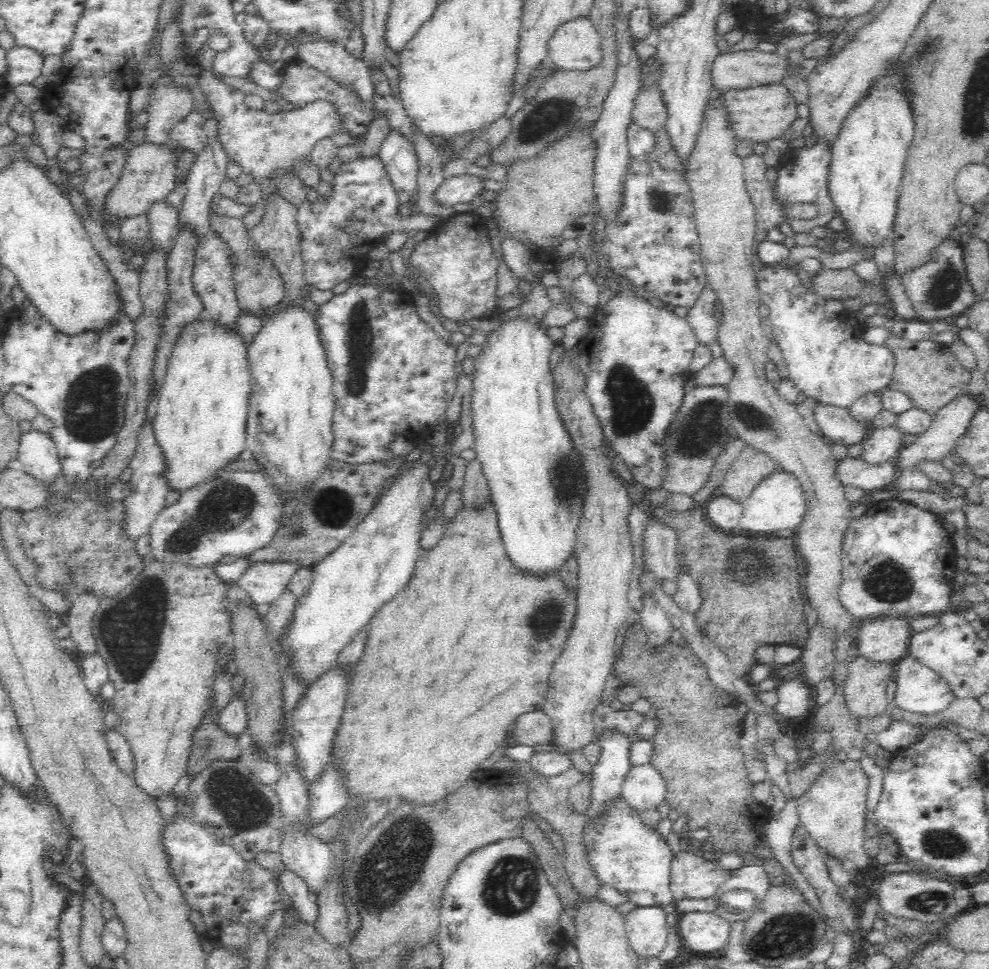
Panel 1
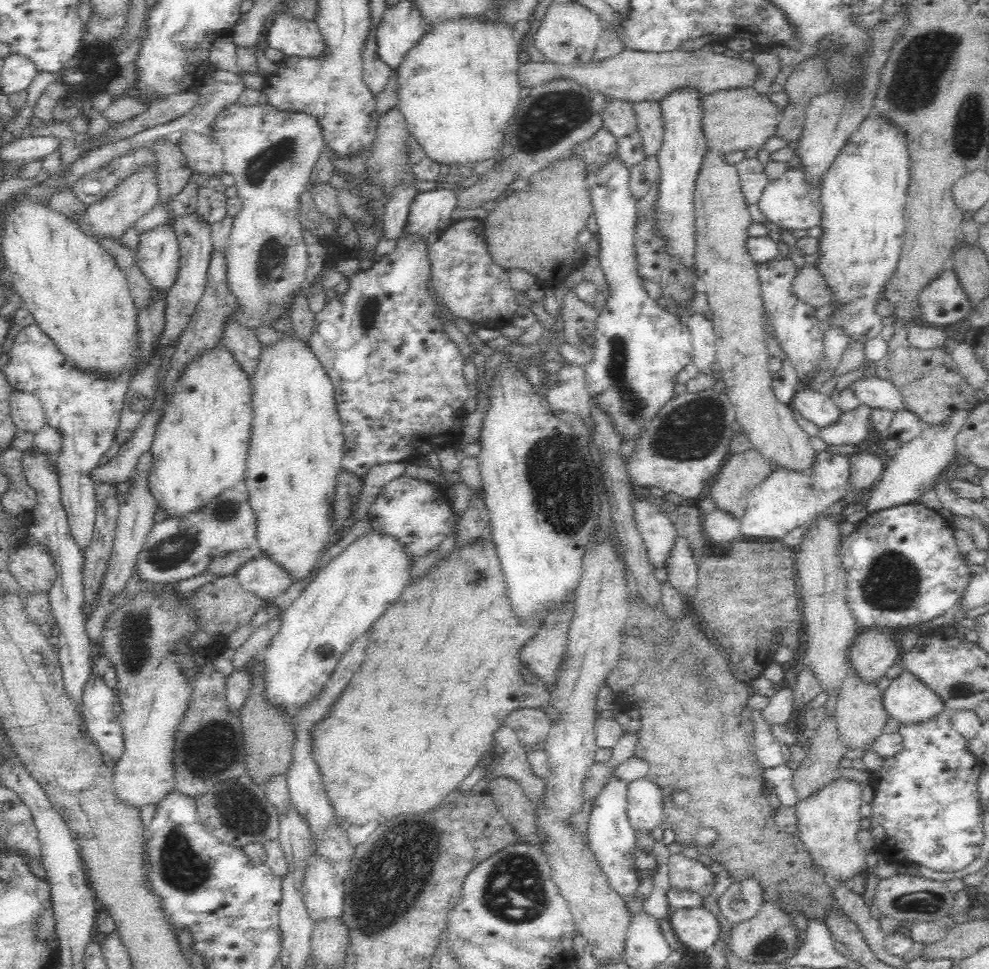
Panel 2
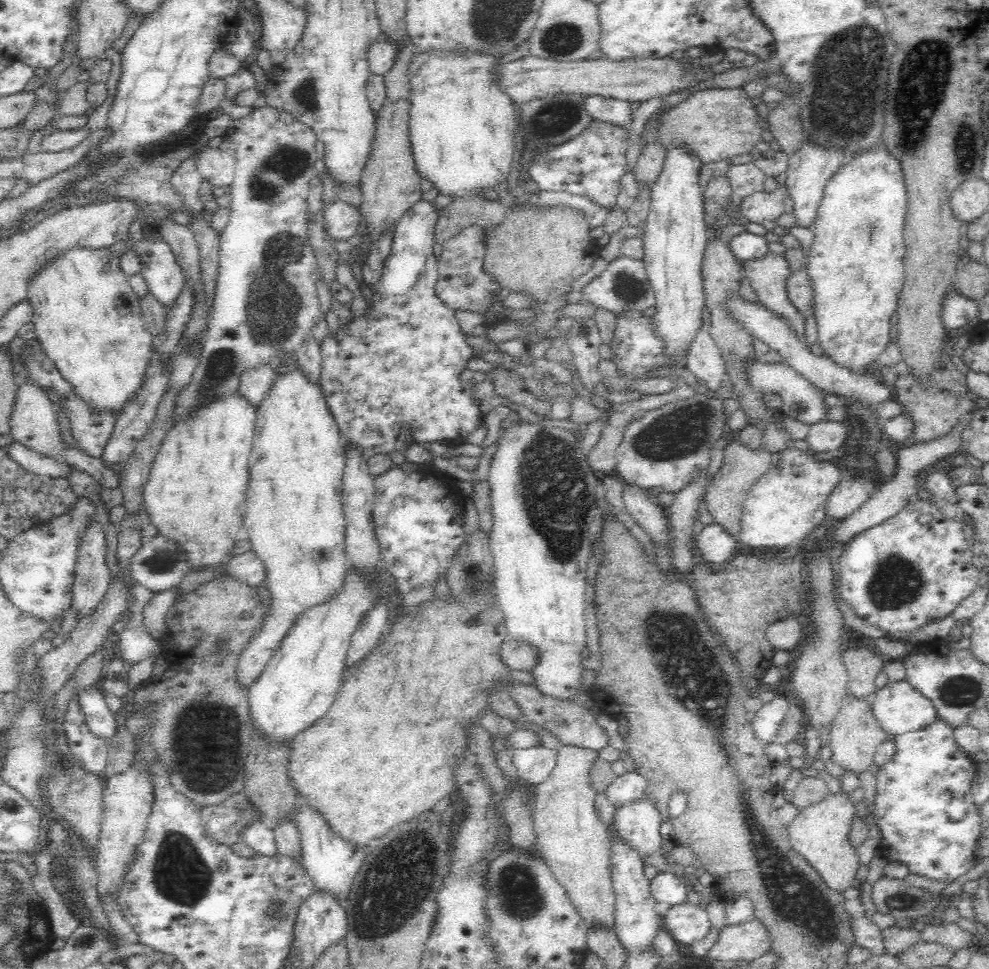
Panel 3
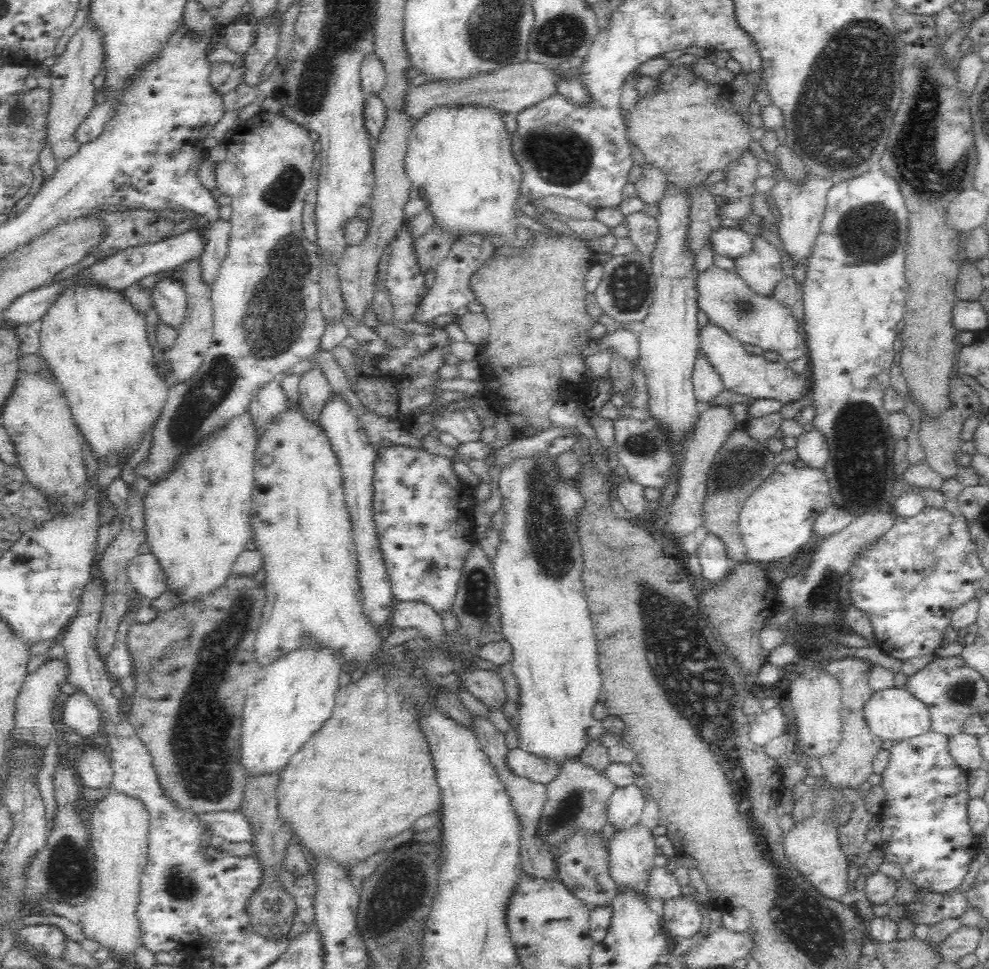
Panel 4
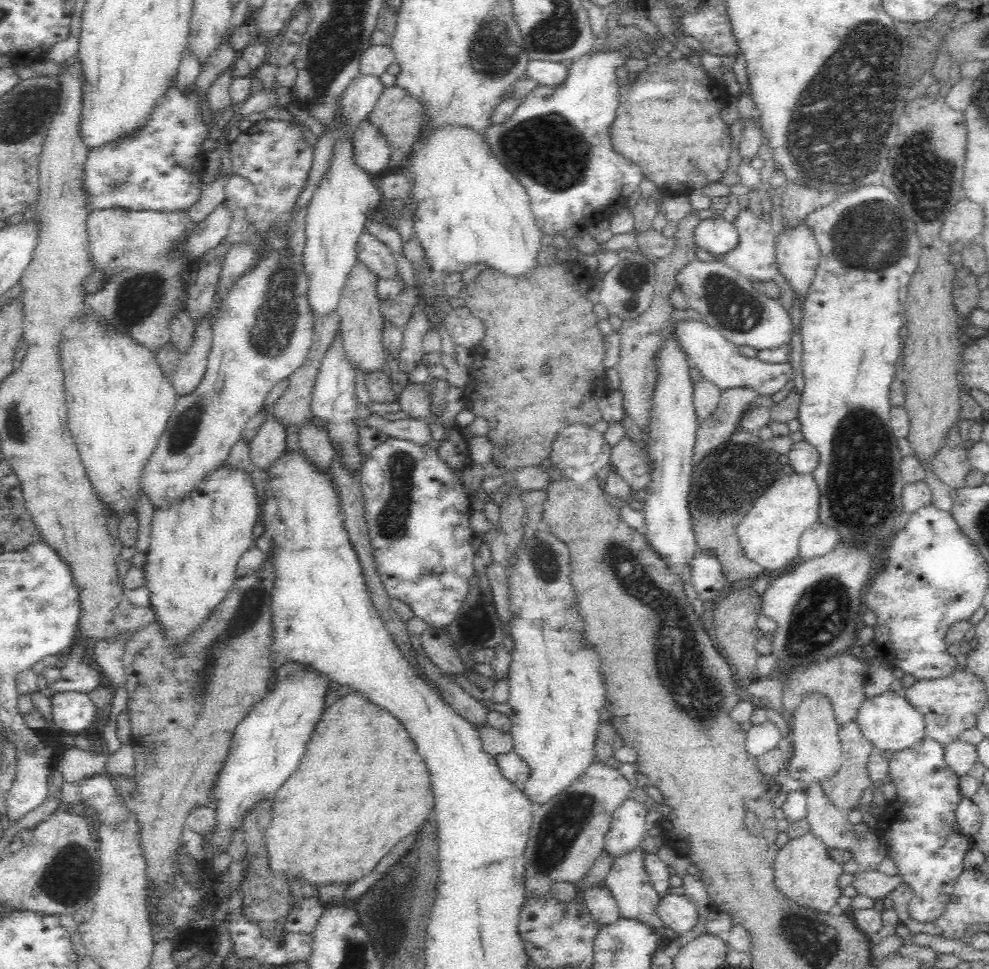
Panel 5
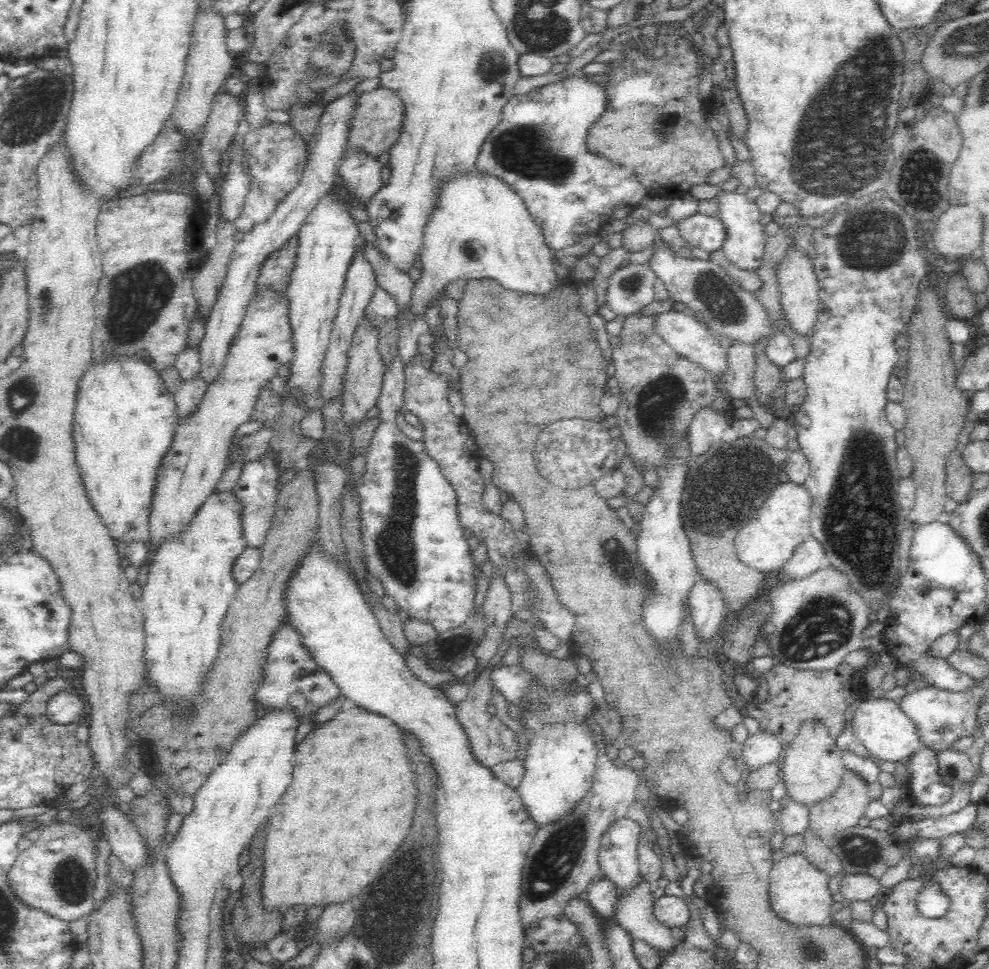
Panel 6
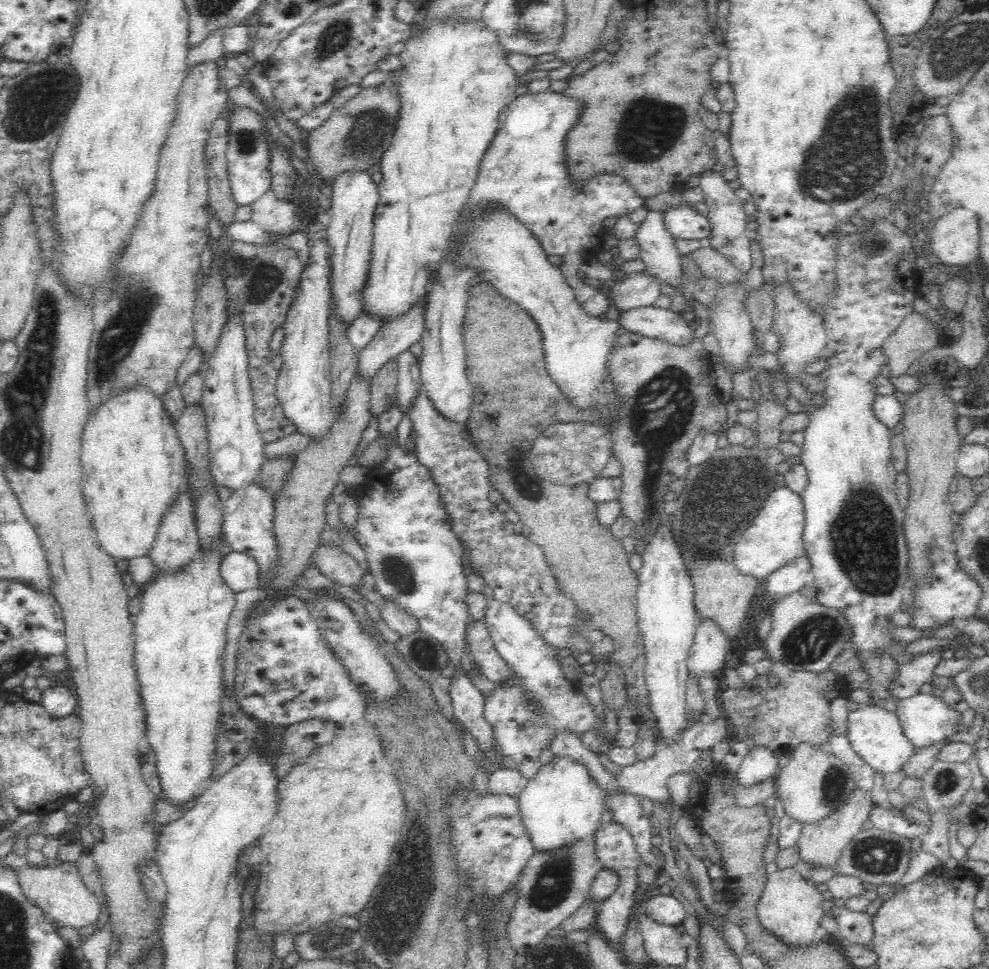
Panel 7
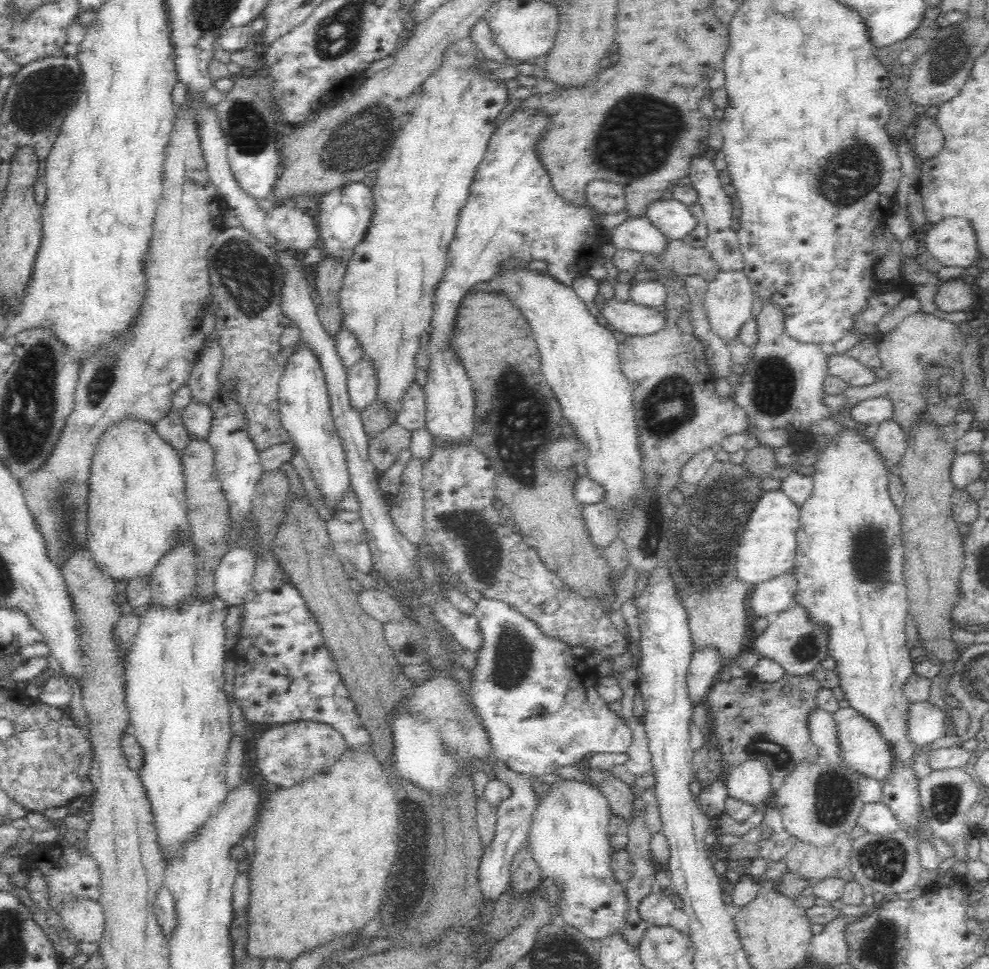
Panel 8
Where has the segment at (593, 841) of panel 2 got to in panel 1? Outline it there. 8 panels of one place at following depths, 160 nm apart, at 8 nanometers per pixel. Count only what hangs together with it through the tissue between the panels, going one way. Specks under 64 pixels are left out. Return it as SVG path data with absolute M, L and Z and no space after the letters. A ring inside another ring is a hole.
M618 727L594 731L592 741L600 747L601 753L591 770L591 800L585 814L588 818L596 818L602 803L620 795L622 779L631 765L631 735L618 730Z

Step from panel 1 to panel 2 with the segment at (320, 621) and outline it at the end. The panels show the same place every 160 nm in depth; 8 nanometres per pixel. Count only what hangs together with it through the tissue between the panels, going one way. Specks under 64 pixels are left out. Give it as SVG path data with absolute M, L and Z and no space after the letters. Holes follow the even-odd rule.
M373 529L370 534L364 534L350 542L338 556L318 569L300 596L281 614L278 634L272 637L266 647L264 679L270 701L291 713L294 708L311 699L326 684L337 662L350 646L361 640L371 625L386 613L386 609L398 602L404 587L410 581L413 561L408 547L398 537L390 535L388 531Z

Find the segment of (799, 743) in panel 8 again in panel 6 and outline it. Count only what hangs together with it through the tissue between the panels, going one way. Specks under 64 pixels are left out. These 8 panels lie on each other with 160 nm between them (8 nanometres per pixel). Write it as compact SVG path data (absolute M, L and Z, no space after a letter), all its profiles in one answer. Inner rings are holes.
M846 661L828 670L798 670L782 663L776 663L764 673L768 684L765 702L755 700L742 704L743 712L758 722L760 729L768 729L780 738L784 746L790 744L800 723L810 717L822 719L830 727L830 736L835 739L846 728L848 708L863 699L866 689L863 676L865 667L854 667Z

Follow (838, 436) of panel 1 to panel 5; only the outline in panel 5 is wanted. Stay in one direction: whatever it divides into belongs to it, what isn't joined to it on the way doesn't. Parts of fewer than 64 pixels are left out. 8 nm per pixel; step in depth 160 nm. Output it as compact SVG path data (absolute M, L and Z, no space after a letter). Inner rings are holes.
M687 319L678 322L676 332L681 346L689 355L692 367L696 368L707 380L714 382L720 389L746 388L763 396L773 396L784 388L792 378L792 366L788 362L771 364L758 358L742 356L738 346L719 334L715 328L703 320Z

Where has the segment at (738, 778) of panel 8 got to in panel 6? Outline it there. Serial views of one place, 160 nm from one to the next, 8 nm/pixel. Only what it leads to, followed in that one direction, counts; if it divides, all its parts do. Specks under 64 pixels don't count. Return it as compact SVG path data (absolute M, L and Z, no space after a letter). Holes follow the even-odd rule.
M758 729L755 734L743 743L742 758L750 770L761 767L763 764L782 759L784 744L780 738L768 729Z

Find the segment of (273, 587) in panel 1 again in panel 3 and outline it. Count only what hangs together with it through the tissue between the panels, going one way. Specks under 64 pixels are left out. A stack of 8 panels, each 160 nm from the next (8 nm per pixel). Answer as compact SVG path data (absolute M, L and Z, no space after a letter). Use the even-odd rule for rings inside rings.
M251 550L230 556L226 565L225 574L230 574L236 580L255 588L266 585L266 567Z

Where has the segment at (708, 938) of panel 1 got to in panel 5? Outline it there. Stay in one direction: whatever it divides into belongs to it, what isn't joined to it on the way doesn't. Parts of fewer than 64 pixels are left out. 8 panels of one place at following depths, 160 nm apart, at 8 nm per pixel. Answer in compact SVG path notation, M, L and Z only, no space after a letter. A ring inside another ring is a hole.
M665 895L661 898L657 909L664 929L674 930L677 936L684 934L684 932L690 932L698 924L696 905L684 895Z

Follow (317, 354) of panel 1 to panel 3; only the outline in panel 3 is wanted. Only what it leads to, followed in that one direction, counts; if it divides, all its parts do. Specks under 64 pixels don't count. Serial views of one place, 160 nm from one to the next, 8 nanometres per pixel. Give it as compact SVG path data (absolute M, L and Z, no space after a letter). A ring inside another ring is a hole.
M296 366L290 372L280 372L274 376L272 384L267 388L264 396L256 408L255 418L255 433L253 434L253 445L249 456L249 474L250 480L245 490L245 506L246 515L242 517L242 526L248 530L248 539L251 542L251 551L256 554L266 567L266 586L270 592L270 608L268 609L268 616L264 618L261 627L254 634L250 642L245 646L244 650L239 654L236 663L235 681L244 690L249 690L250 686L258 680L264 667L269 661L270 655L274 652L275 646L279 640L286 634L291 622L296 620L296 616L300 612L304 612L306 607L314 603L321 603L332 591L335 591L341 585L341 578L345 571L346 564L349 562L345 552L345 514L342 508L342 482L343 474L345 472L346 447L344 447L344 440L341 438L338 423L336 422L333 413L330 411L329 403L326 401L326 396L322 393L322 387L319 382L313 382L313 378L301 368Z

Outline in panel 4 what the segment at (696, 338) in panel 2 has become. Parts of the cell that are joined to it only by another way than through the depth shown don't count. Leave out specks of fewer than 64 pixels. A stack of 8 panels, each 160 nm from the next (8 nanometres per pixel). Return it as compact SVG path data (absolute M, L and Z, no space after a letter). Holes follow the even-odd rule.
M700 349L697 352L692 372L694 394L700 406L708 406L708 403L716 399L725 387L707 353Z

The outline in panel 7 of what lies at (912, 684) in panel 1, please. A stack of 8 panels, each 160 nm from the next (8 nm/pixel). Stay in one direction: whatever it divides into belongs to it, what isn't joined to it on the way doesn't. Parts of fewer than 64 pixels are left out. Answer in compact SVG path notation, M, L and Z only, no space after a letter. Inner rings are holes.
M862 705L857 710L847 714L846 735L852 748L858 755L862 755L875 772L883 775L887 772L896 772L913 755L915 746L904 733L902 723L894 709L880 705Z

